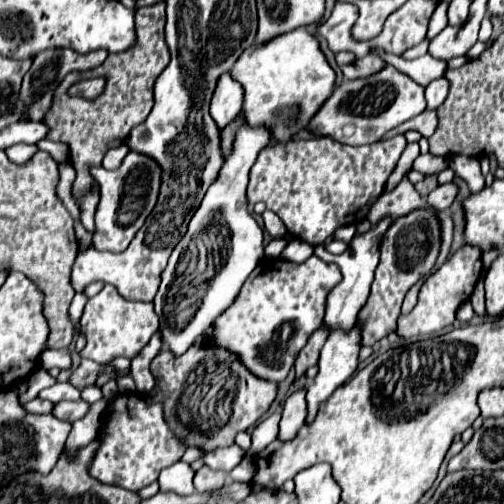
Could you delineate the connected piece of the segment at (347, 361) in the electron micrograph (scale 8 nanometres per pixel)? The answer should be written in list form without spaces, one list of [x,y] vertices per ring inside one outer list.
[[[356,323],[350,331],[330,331],[318,361],[318,375],[308,387],[308,421],[314,419],[318,405],[326,401],[336,387],[346,383],[358,367],[360,355],[360,325]]]

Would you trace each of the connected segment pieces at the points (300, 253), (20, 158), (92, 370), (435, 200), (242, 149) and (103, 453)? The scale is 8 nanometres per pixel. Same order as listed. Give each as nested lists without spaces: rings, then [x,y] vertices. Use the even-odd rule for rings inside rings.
[[[292,239],[292,241],[288,243],[288,247],[282,251],[280,257],[293,263],[302,263],[308,259],[312,253],[314,253],[314,247],[312,247],[310,243],[300,241],[300,239]]]
[[[18,143],[18,145],[8,147],[8,149],[6,149],[6,155],[8,155],[8,159],[10,159],[12,163],[22,165],[22,163],[28,163],[28,161],[34,157],[36,151],[38,151],[36,145],[24,145],[24,143]]]
[[[82,359],[80,367],[72,373],[72,379],[70,379],[70,381],[72,381],[78,389],[84,389],[84,387],[88,387],[88,385],[94,385],[98,373],[102,373],[102,371],[104,371],[104,369],[102,369],[100,363],[96,363],[96,361],[92,361],[92,359]]]
[[[446,183],[446,185],[440,185],[434,191],[430,191],[428,197],[426,197],[426,201],[428,201],[430,207],[442,211],[442,209],[448,209],[450,207],[450,203],[456,197],[456,191],[458,191],[458,187],[454,183]]]
[[[248,123],[238,127],[234,135],[234,147],[230,155],[224,157],[224,165],[218,173],[218,179],[208,187],[198,211],[194,213],[188,225],[186,237],[178,243],[178,247],[170,257],[168,267],[162,273],[162,283],[156,293],[154,307],[160,317],[162,341],[174,355],[182,355],[208,327],[212,327],[214,319],[234,303],[240,287],[264,257],[262,229],[248,213],[248,205],[246,205],[246,185],[248,185],[248,173],[256,163],[258,153],[266,145],[270,145],[270,141],[272,135],[268,127],[250,127]],[[210,225],[222,229],[220,235],[224,237],[224,255],[220,259],[220,265],[216,267],[216,271],[184,271],[182,265],[190,241],[202,235],[204,229]]]
[[[122,393],[108,405],[98,441],[100,445],[88,473],[102,483],[118,485],[128,491],[138,491],[154,483],[158,473],[180,461],[186,451],[184,439],[176,437],[166,425],[162,403],[146,403],[146,397],[138,393]]]

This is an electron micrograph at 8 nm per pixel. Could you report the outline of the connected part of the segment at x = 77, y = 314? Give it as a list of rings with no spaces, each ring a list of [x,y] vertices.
[[[76,293],[76,295],[74,295],[72,307],[70,307],[70,317],[72,317],[72,321],[74,321],[74,323],[82,317],[82,311],[84,311],[86,301],[88,301],[88,299],[86,299],[86,295],[84,295],[84,293]]]

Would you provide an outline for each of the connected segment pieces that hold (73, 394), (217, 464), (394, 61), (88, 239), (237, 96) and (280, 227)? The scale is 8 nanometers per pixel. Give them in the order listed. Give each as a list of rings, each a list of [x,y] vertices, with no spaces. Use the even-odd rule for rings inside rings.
[[[56,383],[56,385],[48,387],[48,389],[42,389],[38,397],[40,399],[48,399],[50,403],[58,403],[58,401],[64,401],[64,399],[78,401],[80,399],[80,391],[72,383]]]
[[[228,445],[204,453],[204,463],[216,471],[232,471],[242,461],[242,457],[244,451],[238,445]]]
[[[374,50],[374,54],[380,55],[386,63],[390,63],[390,65],[394,65],[398,71],[402,71],[402,73],[406,73],[408,77],[412,77],[416,83],[420,83],[420,85],[428,85],[430,81],[434,81],[434,79],[438,79],[438,77],[442,77],[444,75],[444,71],[446,71],[446,63],[442,63],[440,59],[434,59],[432,55],[424,55],[424,57],[420,57],[420,59],[414,59],[414,61],[406,61],[406,59],[402,59],[402,57],[396,57],[396,55],[382,55],[381,50]]]
[[[78,221],[78,223],[74,223],[74,231],[76,231],[76,239],[78,239],[80,249],[82,249],[82,251],[84,251],[84,249],[88,249],[88,247],[92,245],[92,233],[88,233],[80,221]]]
[[[224,73],[218,79],[212,103],[210,103],[210,115],[216,121],[218,129],[230,125],[242,111],[242,85],[238,85],[228,73]]]
[[[264,211],[262,217],[264,217],[264,227],[266,227],[266,231],[268,231],[274,239],[280,239],[280,237],[286,235],[286,227],[284,227],[284,223],[280,221],[280,217],[278,217],[276,213]]]

